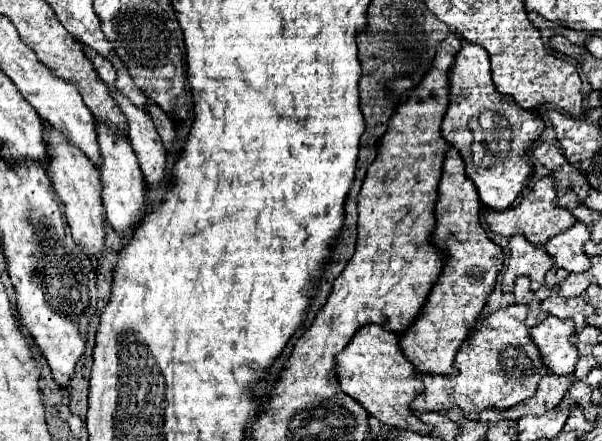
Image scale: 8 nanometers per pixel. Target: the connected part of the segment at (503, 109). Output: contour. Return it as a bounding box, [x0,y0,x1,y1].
[442,40,544,210]

